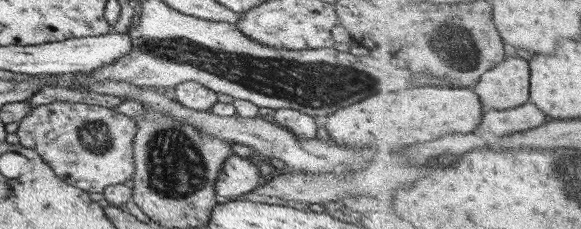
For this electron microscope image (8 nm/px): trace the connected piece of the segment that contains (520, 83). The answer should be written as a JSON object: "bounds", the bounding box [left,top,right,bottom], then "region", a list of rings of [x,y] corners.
{"bounds":[474,57,530,109],"region":[[[507,57],[488,70],[474,89],[482,104],[491,109],[510,109],[530,100],[530,60]]]}

